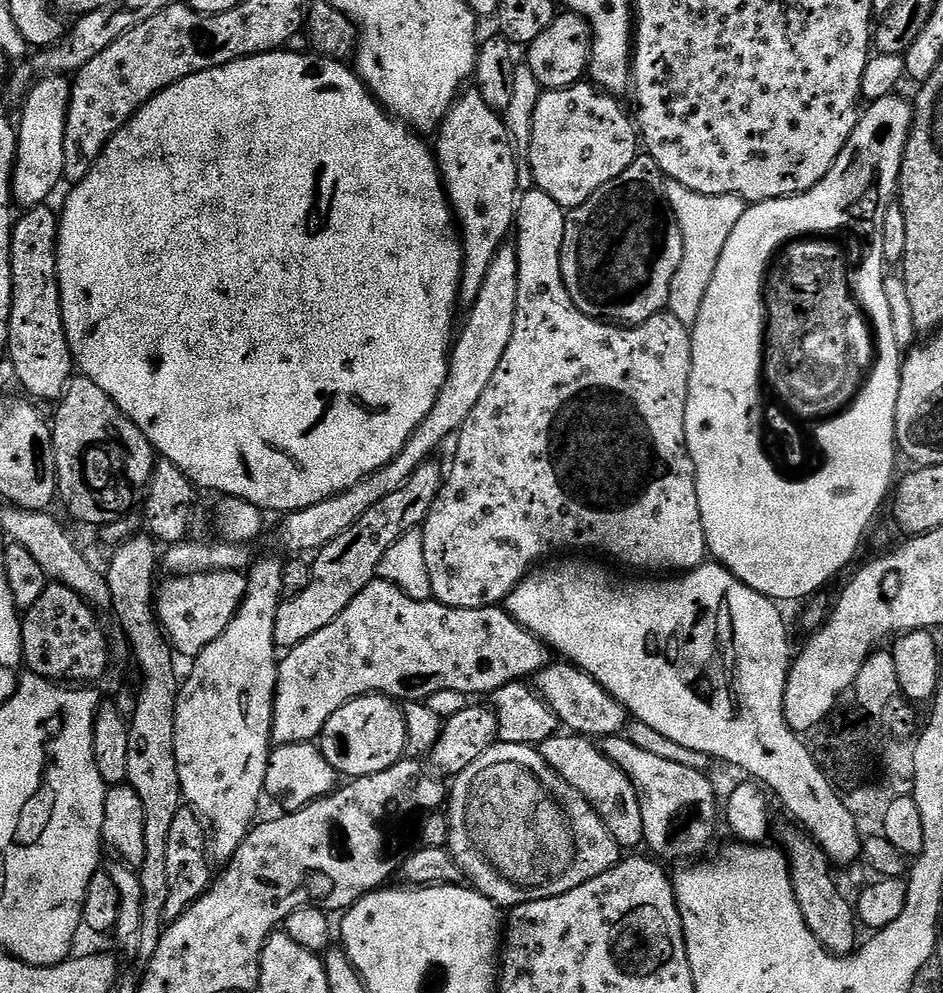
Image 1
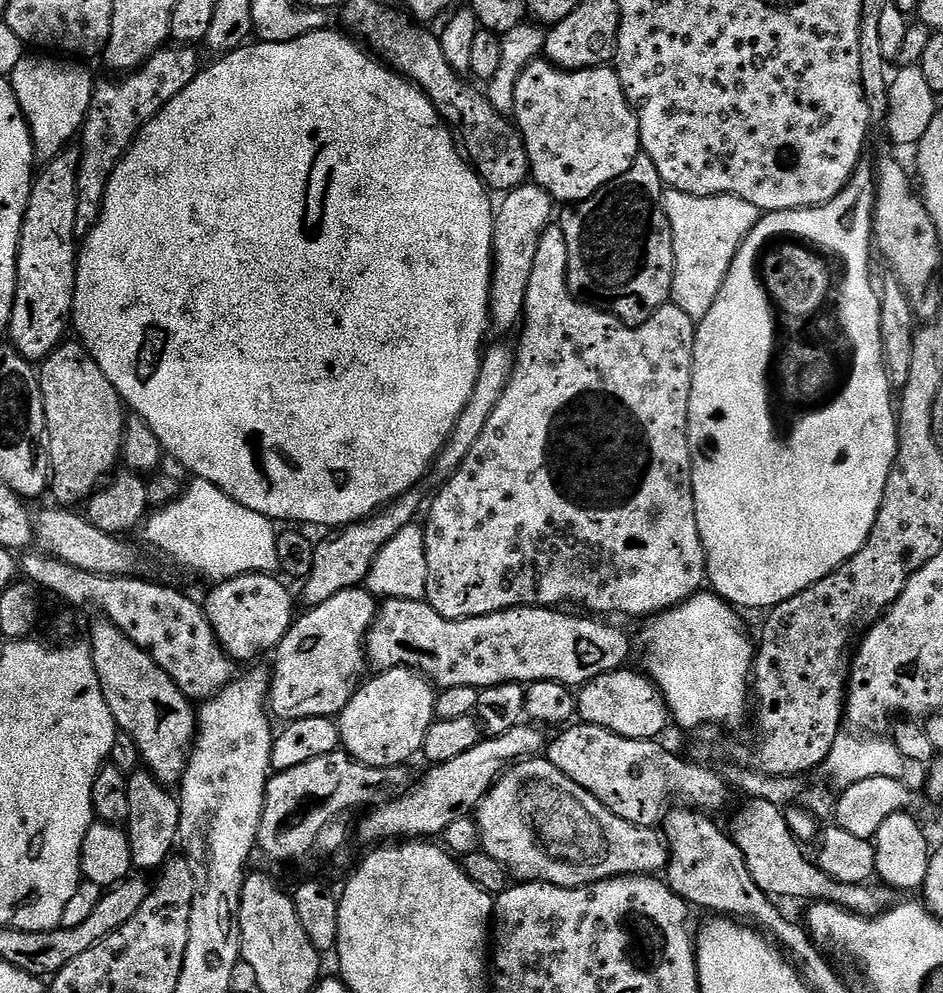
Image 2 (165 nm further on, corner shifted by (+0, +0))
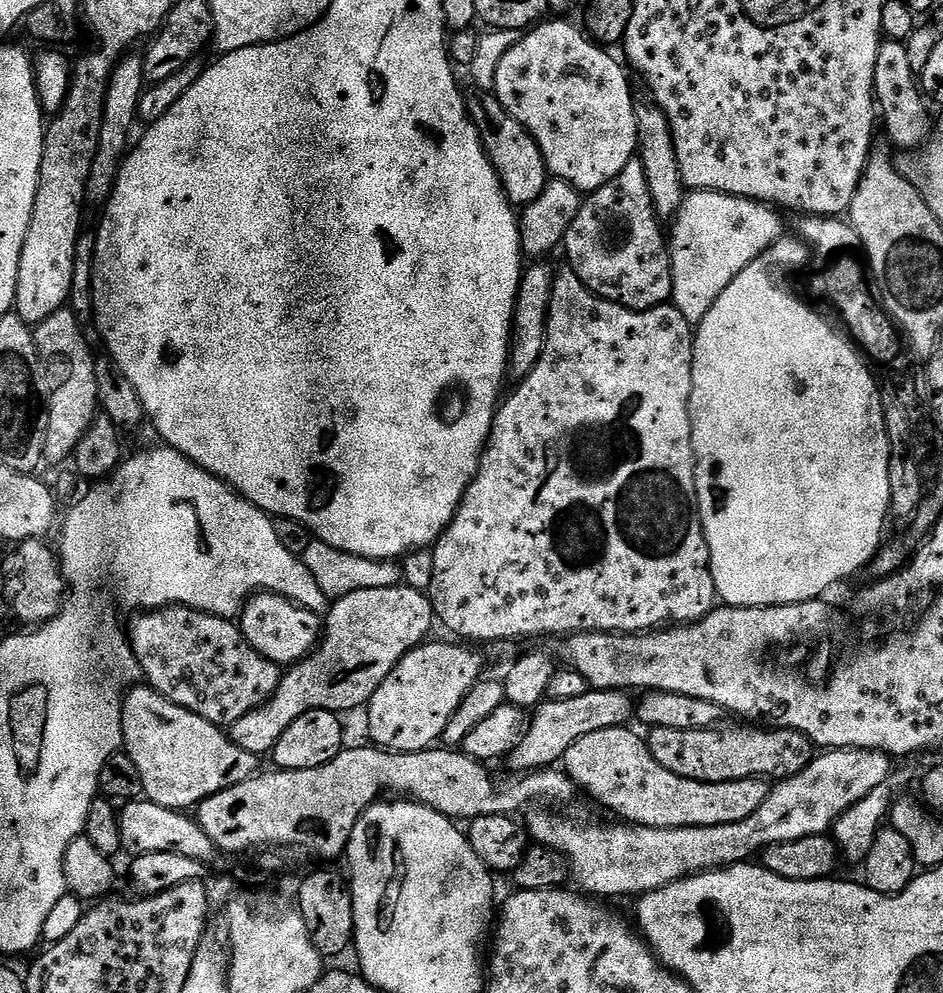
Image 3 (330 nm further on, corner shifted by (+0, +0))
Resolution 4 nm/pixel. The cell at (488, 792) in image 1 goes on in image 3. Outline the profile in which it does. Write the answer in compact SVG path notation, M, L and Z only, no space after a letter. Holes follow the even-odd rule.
M838 748L825 751L813 758L806 770L779 781L769 791L766 802L762 802L750 818L742 818L742 822L701 828L641 828L612 822L616 824L604 824L599 828L596 824L579 824L576 820L555 816L552 810L536 810L531 813L533 816L526 828L537 845L552 848L568 859L571 879L577 880L589 897L639 898L645 892L653 892L697 872L751 861L756 851L757 855L772 844L825 835L850 806L866 798L870 790L882 786L882 782L893 775L891 763L888 753L876 750Z

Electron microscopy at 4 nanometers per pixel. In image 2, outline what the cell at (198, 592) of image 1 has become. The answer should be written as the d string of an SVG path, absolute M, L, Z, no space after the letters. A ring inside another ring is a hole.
M253 572L232 580L221 580L213 587L216 589L209 594L208 601L203 601L202 607L214 634L224 653L233 661L256 660L263 652L271 653L282 638L286 638L294 619L292 596L288 593L289 585L276 578L266 572Z

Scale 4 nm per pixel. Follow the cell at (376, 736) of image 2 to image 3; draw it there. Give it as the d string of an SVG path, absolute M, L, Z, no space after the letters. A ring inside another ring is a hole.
M425 642L408 651L398 662L398 666L394 666L394 670L386 674L386 682L382 682L378 690L374 690L367 702L368 736L372 739L369 741L385 752L421 752L433 747L443 737L446 722L450 722L458 706L462 706L462 698L466 698L466 694L470 694L472 687L485 675L484 660L472 649L475 647L464 642L432 643Z

